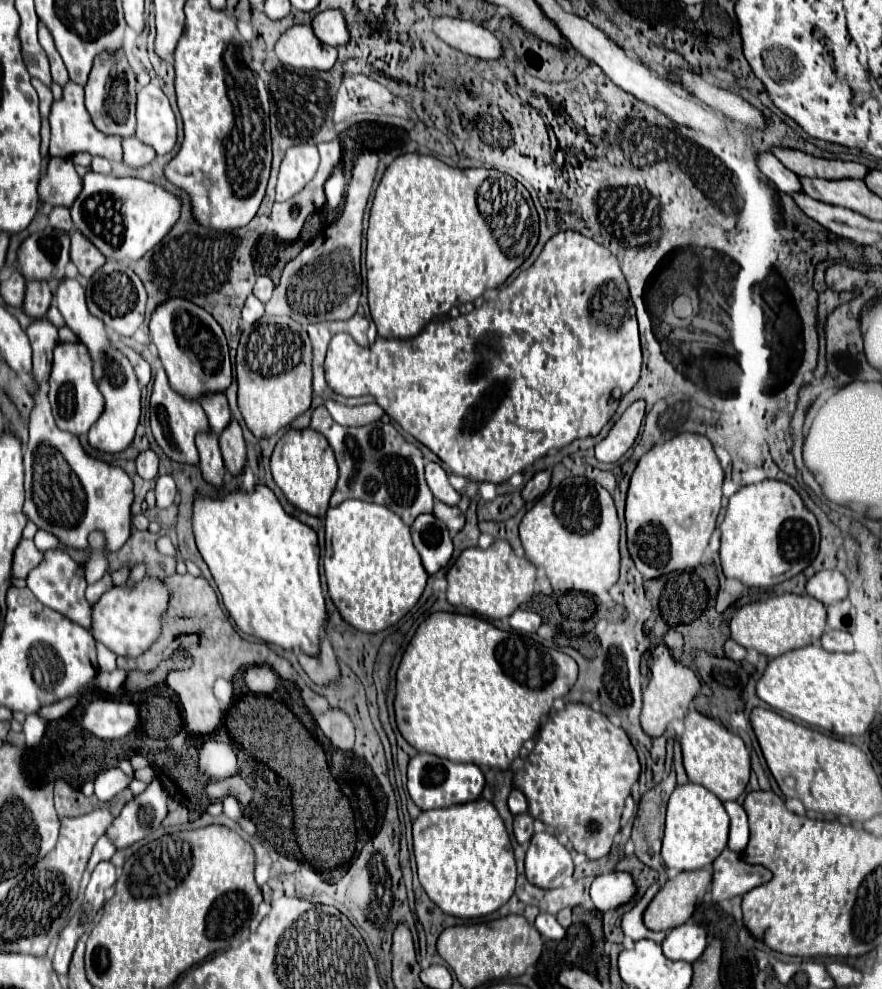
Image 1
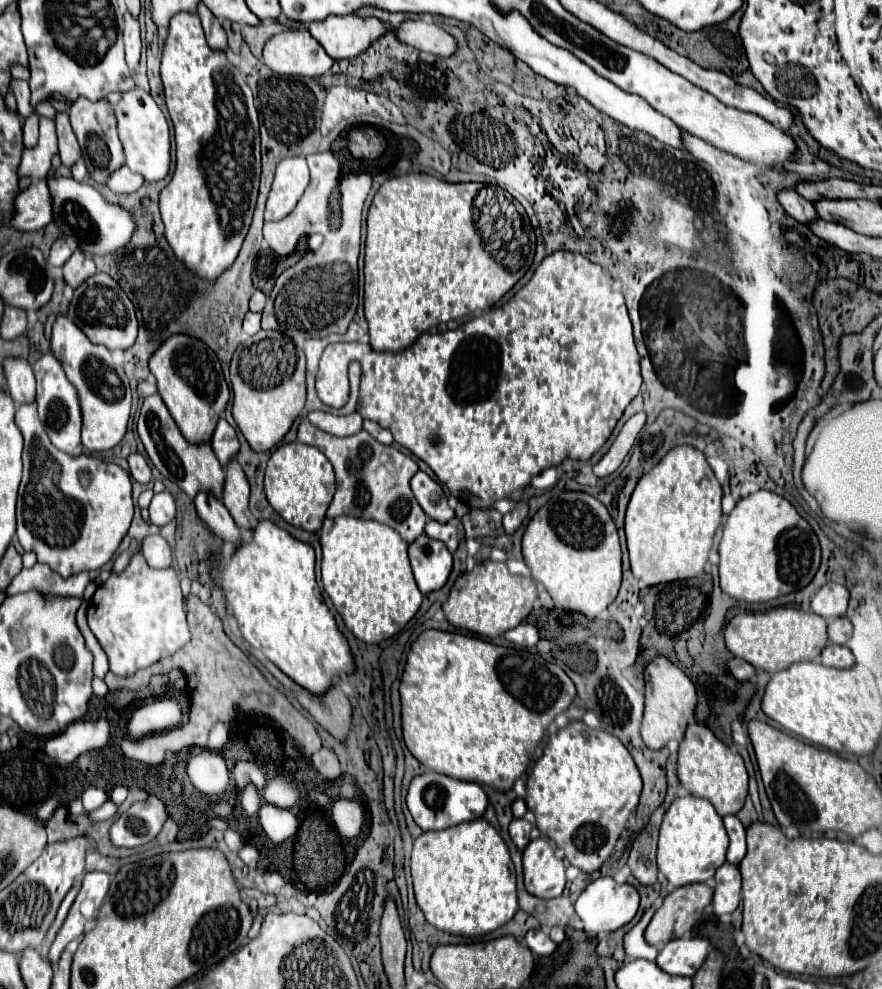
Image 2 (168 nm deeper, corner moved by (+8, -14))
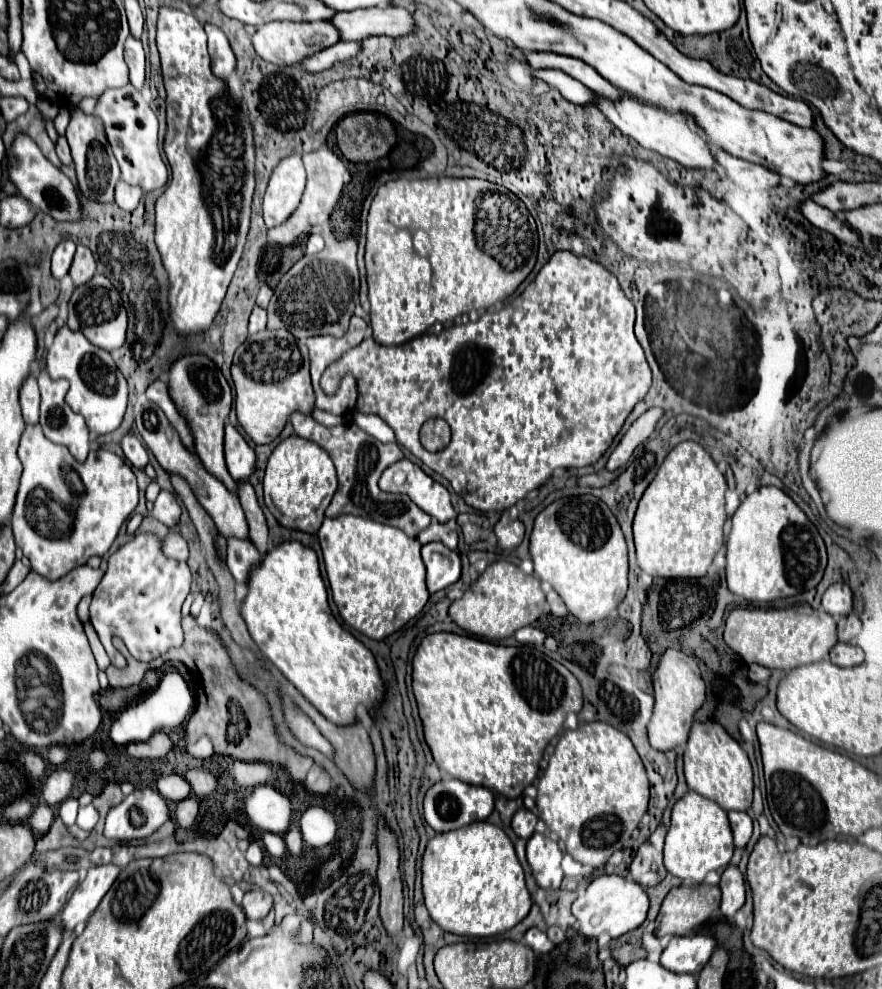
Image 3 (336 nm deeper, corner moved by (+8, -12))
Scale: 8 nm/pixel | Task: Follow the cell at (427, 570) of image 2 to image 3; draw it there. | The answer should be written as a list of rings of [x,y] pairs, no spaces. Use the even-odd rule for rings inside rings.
[[[442,543],[422,545],[422,561],[428,571],[426,583],[430,593],[446,589],[460,579],[460,571],[462,571],[460,557],[456,551],[450,551]]]

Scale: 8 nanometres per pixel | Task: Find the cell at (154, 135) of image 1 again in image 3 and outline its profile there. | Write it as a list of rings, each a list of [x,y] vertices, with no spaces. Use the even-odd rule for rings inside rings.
[[[130,83],[120,89],[106,89],[106,93],[98,97],[94,115],[100,117],[104,123],[112,153],[120,165],[122,181],[142,187],[144,193],[164,187],[168,181],[168,169],[158,149],[158,119],[150,105],[142,99],[140,91],[136,91]]]

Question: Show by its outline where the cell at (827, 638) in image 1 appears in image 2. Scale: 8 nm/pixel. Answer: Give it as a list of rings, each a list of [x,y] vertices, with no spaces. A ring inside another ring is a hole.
[[[826,645],[822,649],[820,661],[828,667],[850,667],[854,665],[854,655],[848,647],[840,647],[840,645]]]

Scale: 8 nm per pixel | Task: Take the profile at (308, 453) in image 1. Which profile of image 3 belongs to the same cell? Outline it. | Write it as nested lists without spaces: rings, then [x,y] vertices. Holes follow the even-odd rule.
[[[290,435],[272,451],[264,475],[264,503],[282,527],[316,533],[336,491],[336,469],[330,455],[316,443]]]

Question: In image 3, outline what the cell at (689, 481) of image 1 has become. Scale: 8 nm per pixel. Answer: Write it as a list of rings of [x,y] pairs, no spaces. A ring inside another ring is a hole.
[[[684,441],[676,445],[668,455],[666,461],[660,465],[654,481],[648,485],[646,493],[638,503],[638,511],[634,517],[634,543],[640,567],[654,575],[654,577],[688,577],[698,579],[708,573],[708,567],[724,543],[722,527],[726,521],[724,509],[724,493],[726,493],[726,479],[722,471],[716,467],[714,459],[694,441]]]

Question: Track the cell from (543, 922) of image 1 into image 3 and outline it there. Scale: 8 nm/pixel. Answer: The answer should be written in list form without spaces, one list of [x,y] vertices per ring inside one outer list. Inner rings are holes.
[[[532,927],[532,929],[526,931],[524,941],[526,941],[526,945],[532,947],[536,953],[548,953],[548,951],[554,947],[552,941],[548,939],[548,935],[546,935],[544,931],[536,929],[536,927]]]

